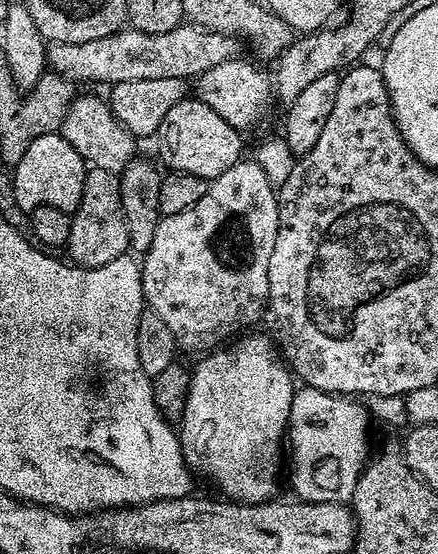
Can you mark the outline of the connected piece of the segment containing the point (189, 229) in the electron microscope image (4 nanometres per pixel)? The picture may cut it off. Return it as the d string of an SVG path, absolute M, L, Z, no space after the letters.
M253 159L239 160L223 171L223 175L212 178L207 195L203 195L195 207L161 218L155 227L155 239L151 239L151 247L143 254L139 276L145 305L167 323L182 350L212 350L245 331L240 329L262 320L269 299L267 271L271 267L271 251L275 251L278 231L277 189L268 181L263 167Z

